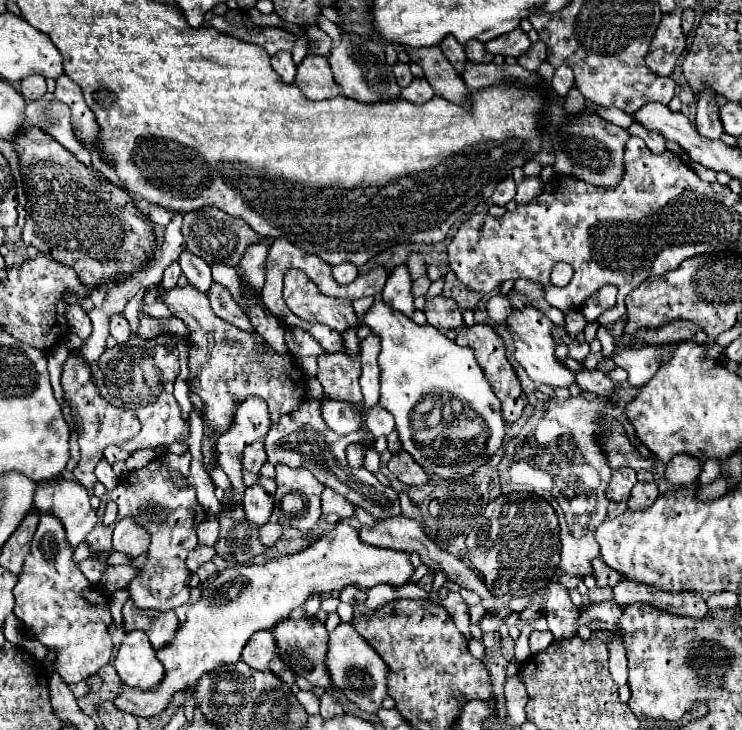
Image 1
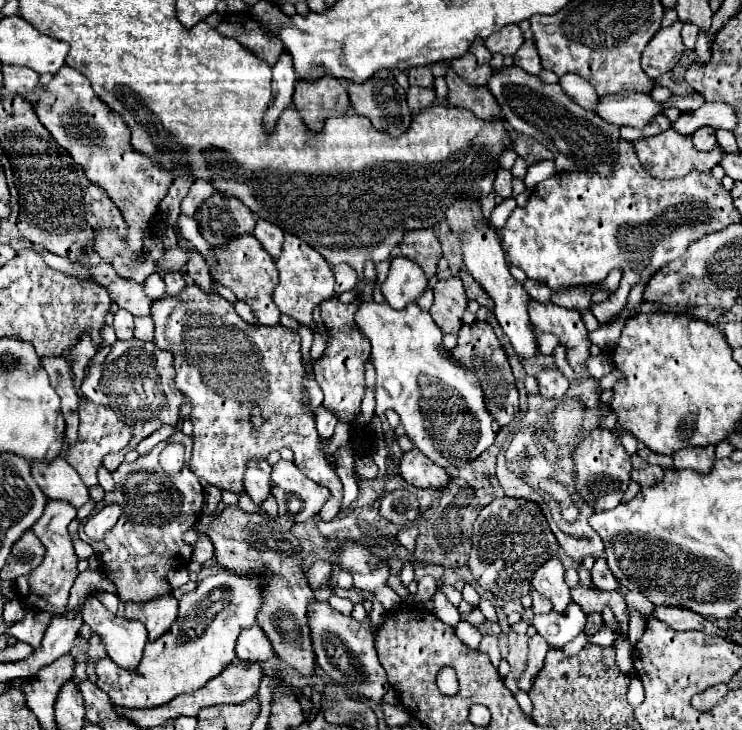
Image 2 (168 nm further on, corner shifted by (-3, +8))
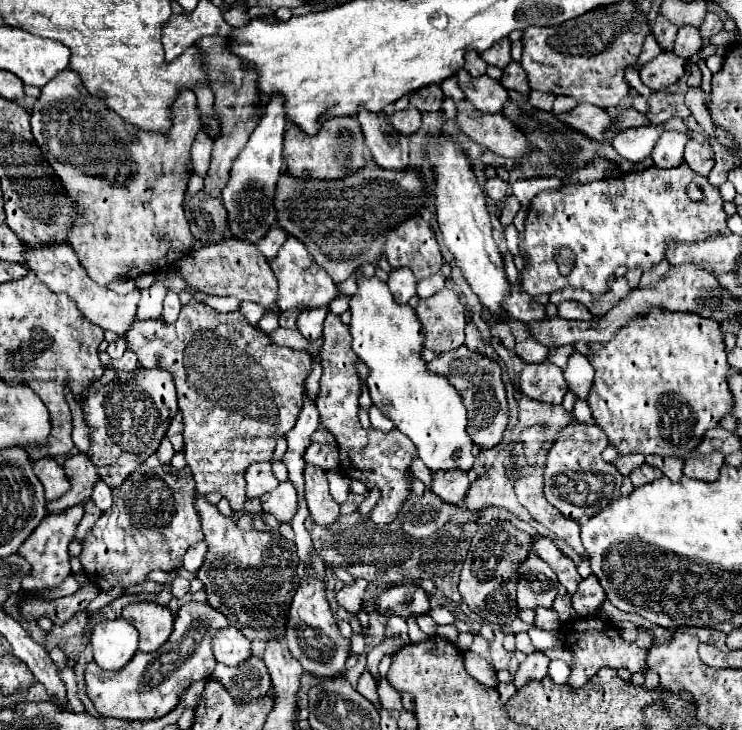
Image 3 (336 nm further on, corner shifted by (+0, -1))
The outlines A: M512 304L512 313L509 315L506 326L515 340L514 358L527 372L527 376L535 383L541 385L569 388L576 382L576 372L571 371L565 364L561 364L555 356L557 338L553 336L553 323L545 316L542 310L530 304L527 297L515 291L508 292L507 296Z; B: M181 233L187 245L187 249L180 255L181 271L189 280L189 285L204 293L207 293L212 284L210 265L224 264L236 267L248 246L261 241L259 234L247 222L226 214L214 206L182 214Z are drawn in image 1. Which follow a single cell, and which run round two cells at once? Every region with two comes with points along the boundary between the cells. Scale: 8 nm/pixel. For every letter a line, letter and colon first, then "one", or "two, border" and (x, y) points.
A: one
B: two, border (187, 249), (199, 255), (210, 264)

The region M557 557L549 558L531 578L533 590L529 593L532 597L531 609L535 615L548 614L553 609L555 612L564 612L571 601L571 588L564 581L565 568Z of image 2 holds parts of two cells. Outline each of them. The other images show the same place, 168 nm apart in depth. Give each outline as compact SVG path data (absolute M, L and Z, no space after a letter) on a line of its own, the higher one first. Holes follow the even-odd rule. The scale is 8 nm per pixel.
M549 558L531 578L533 590L546 596L555 612L564 612L571 601L571 588L564 581L565 568L560 561Z
M531 590L529 593L532 597L532 606L531 609L535 615L548 614L554 608L552 602L537 592L536 590Z

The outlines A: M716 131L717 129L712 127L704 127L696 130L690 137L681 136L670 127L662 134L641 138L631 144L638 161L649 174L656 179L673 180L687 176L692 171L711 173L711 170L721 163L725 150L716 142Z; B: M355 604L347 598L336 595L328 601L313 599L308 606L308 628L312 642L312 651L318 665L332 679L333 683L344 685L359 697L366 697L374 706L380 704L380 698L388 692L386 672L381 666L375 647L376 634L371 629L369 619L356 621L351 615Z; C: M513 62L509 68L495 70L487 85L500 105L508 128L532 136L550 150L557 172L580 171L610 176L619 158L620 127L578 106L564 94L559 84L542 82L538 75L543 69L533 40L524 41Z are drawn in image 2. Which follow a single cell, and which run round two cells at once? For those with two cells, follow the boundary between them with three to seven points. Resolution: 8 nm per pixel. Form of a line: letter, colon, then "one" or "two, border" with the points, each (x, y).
A: two, border (692, 137), (692, 145), (697, 150), (703, 152), (717, 143)
B: two, border (328, 601), (334, 609), (350, 615)
C: two, border (513, 65), (520, 67), (531, 75), (537, 76)

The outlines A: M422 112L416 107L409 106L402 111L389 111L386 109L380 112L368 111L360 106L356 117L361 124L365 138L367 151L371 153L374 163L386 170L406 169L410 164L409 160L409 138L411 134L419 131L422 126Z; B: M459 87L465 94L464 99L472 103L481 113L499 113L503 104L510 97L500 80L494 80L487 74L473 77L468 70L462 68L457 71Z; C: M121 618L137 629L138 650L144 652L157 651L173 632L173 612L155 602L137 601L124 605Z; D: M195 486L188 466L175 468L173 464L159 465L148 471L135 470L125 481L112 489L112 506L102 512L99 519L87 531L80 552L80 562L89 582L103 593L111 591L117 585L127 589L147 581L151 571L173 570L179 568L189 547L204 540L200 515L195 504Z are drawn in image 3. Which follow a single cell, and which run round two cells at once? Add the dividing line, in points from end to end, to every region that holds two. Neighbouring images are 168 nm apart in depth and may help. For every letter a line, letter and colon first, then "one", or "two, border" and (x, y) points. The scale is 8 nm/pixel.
A: two, border (391, 111), (389, 121), (398, 130), (409, 136)
B: one
C: one
D: one

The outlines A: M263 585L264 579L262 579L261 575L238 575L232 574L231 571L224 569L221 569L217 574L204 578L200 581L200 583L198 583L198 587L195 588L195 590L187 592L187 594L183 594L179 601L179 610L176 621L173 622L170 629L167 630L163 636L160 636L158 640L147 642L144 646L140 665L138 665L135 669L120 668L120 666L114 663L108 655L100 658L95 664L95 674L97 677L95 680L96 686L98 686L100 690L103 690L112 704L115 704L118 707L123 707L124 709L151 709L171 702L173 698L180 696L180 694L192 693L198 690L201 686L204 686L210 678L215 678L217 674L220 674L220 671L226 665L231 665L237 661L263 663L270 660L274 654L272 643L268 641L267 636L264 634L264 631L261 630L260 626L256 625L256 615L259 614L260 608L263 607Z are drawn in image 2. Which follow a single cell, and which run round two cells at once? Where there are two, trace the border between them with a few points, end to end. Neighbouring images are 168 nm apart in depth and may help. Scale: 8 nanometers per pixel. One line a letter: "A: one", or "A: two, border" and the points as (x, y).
A: two, border (255, 625), (243, 628), (235, 639), (234, 650), (237, 660)

